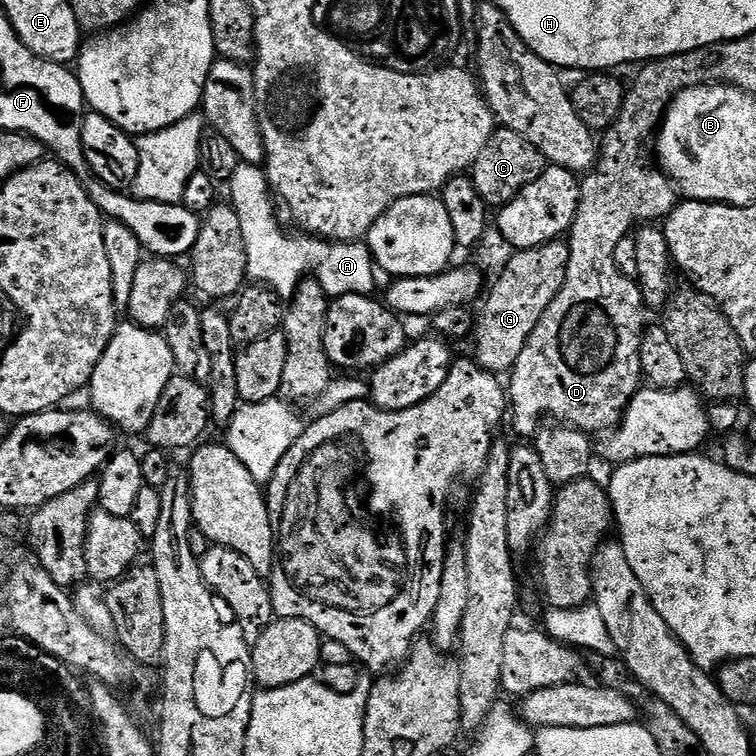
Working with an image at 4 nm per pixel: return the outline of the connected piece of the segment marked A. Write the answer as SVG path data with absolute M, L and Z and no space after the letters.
M241 161L228 181L230 187L230 203L238 214L242 225L242 236L246 243L248 275L255 283L261 283L279 294L281 299L291 299L301 280L308 275L313 276L322 286L330 298L336 299L346 294L358 293L371 295L376 284L376 267L372 259L372 252L363 241L327 241L311 234L300 232L294 236L286 234L276 218L271 185L268 183L267 173L256 164Z

